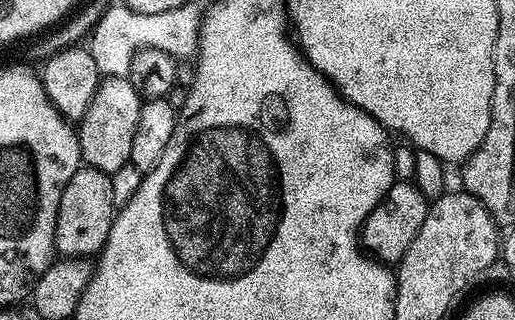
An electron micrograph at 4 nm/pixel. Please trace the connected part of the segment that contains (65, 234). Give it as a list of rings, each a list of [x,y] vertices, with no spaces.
[[[80,167],[76,175],[68,179],[68,187],[64,187],[64,195],[60,195],[54,232],[55,250],[62,257],[93,258],[101,253],[108,239],[108,231],[114,222],[115,212],[110,174],[89,167]]]

